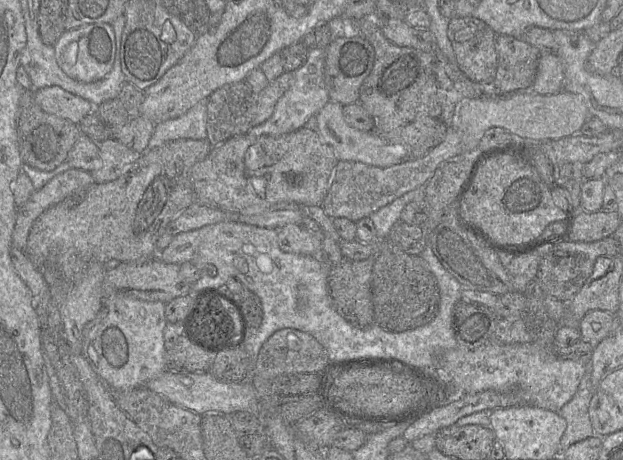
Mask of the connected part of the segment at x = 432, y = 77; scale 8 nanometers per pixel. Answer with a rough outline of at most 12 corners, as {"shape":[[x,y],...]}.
{"shape":[[355,22],[375,61],[359,102],[410,159],[439,145],[457,104],[497,96],[438,48]]}

